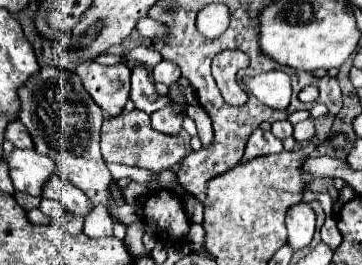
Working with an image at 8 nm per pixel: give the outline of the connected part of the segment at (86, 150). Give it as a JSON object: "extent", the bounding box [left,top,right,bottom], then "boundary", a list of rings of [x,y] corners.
{"extent":[19,66,143,224],"boundary":[[[47,66],[29,78],[29,82],[19,90],[19,98],[21,98],[19,120],[29,130],[35,142],[35,150],[39,154],[47,154],[49,158],[53,158],[57,174],[67,178],[79,190],[83,190],[87,198],[93,202],[93,206],[99,204],[107,206],[107,212],[119,224],[141,222],[143,216],[139,206],[113,204],[109,190],[109,180],[113,178],[99,150],[99,130],[103,124],[103,112],[83,88],[81,78],[73,72],[63,72],[55,66]]]}

